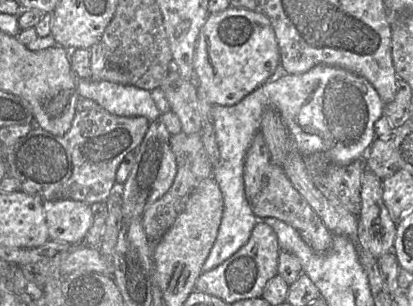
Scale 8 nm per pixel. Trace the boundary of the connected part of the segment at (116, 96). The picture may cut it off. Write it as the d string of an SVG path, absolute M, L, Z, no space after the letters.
M75 76L75 83L79 97L95 101L115 116L143 116L151 122L161 114L171 111L160 88L148 91L130 84L82 79L77 76Z

